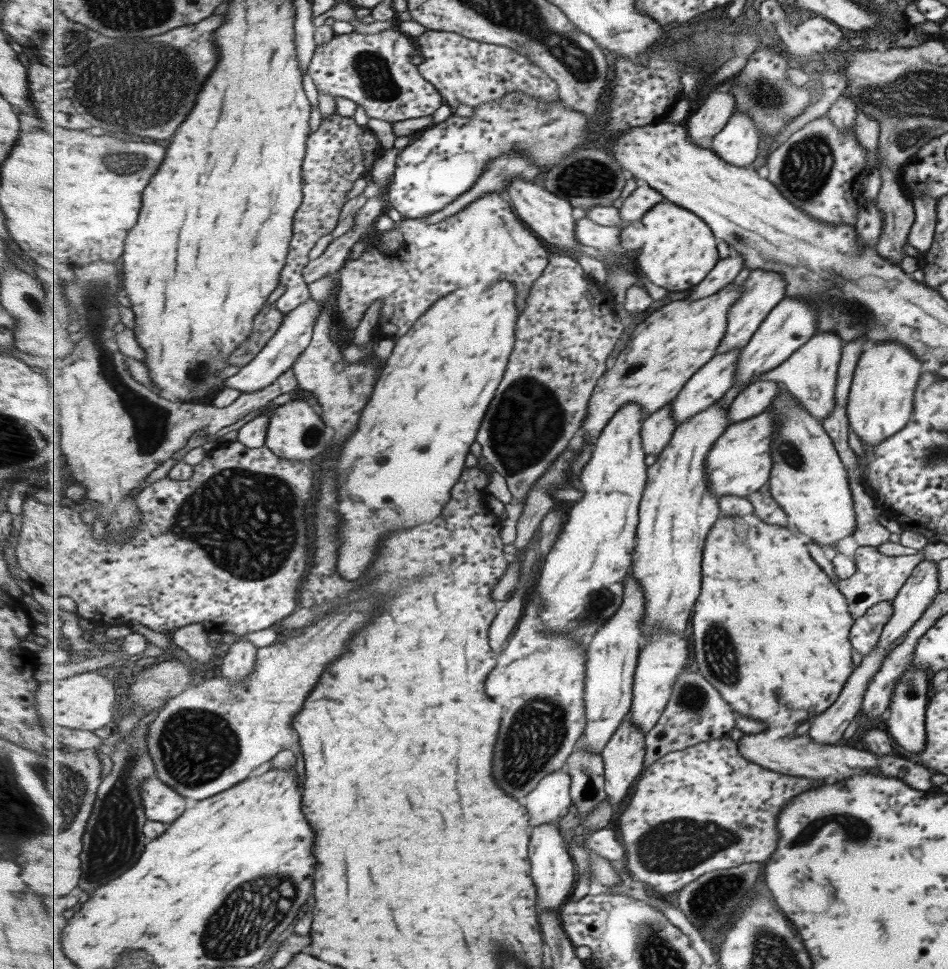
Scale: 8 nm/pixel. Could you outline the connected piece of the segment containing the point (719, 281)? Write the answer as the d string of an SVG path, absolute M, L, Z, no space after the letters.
M730 249L730 254L725 259L720 259L718 266L695 287L689 294L689 300L701 300L709 296L717 295L721 290L730 286L739 276L739 272L744 268L744 259L737 250Z

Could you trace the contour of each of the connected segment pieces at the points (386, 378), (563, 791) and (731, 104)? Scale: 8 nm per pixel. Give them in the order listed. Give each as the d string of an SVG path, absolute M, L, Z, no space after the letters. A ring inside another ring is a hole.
M497 270L487 272L479 282L475 282L473 286L467 288L459 288L447 297L441 298L439 302L435 302L427 314L423 314L423 318L414 325L412 330L407 334L403 334L391 350L389 357L386 359L383 368L381 369L375 390L373 390L373 398L371 402L365 406L365 410L361 410L361 422L359 428L349 436L347 444L343 446L343 452L339 456L339 464L337 464L337 476L339 476L339 506L341 506L341 550L339 550L339 576L345 580L359 580L361 576L365 576L373 562L379 558L379 550L381 550L381 542L395 530L405 530L405 528L413 528L413 526L421 526L427 522L433 522L437 516L441 516L445 510L446 504L451 500L454 486L458 484L463 472L466 470L467 456L471 452L471 446L478 440L479 429L482 428L483 421L487 416L489 404L495 398L495 390L499 388L509 356L513 353L513 346L515 346L515 322L520 317L519 306L515 304L515 286L509 280L501 280L501 274Z
M566 769L549 774L539 782L524 800L531 814L531 829L541 824L558 822L569 814L573 806L572 784L572 776Z
M722 84L700 102L700 107L687 119L689 136L699 146L709 146L733 115L737 105L731 90Z

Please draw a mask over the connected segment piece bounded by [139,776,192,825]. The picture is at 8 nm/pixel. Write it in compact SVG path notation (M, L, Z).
M159 777L147 778L141 784L141 794L147 818L169 825L191 806L185 796L172 786L167 786Z

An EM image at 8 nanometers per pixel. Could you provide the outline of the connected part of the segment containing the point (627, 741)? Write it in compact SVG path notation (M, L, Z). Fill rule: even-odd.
M631 714L621 722L617 733L614 735L614 738L610 740L610 744L601 756L606 765L605 790L607 791L608 800L611 802L615 811L621 810L623 804L627 802L627 798L631 796L631 788L635 786L635 782L638 782L637 780L639 780L639 776L643 774L643 770L646 770L644 764L646 761L645 733L641 733L641 730L631 722Z

